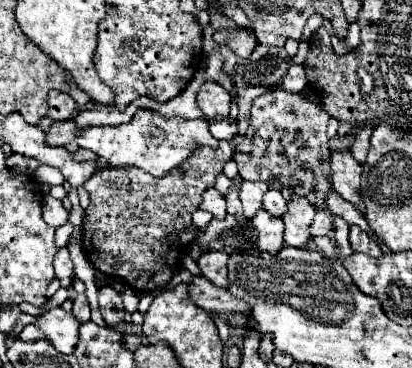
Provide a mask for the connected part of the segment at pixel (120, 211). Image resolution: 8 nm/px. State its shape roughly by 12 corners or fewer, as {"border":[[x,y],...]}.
{"border":[[231,155],[85,183],[83,251],[139,293],[181,269],[181,233]]}

